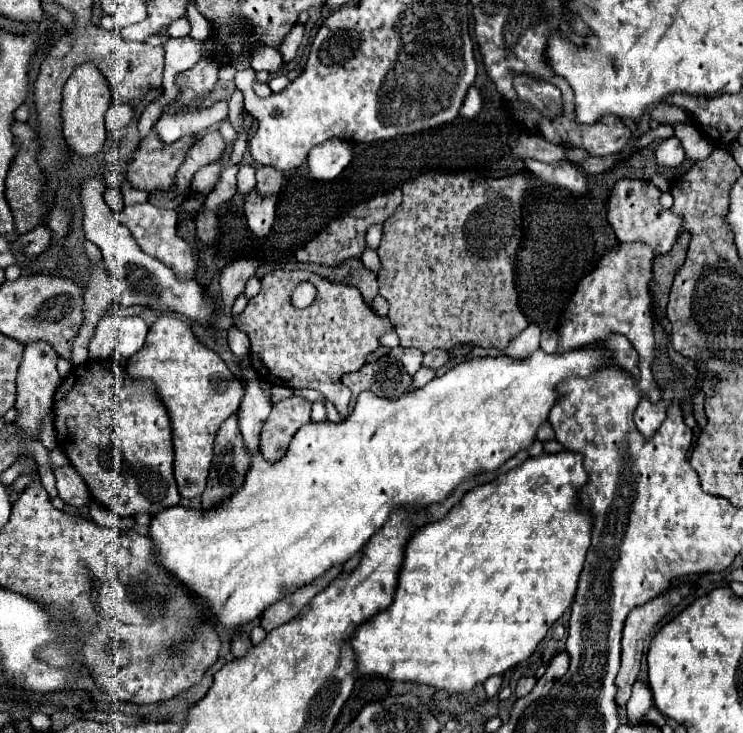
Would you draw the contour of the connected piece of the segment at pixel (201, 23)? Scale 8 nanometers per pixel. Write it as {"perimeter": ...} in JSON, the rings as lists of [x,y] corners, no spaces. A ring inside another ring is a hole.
{"perimeter":[[[194,1],[187,6],[187,19],[191,24],[191,37],[203,41],[212,34],[210,22],[197,11]]]}

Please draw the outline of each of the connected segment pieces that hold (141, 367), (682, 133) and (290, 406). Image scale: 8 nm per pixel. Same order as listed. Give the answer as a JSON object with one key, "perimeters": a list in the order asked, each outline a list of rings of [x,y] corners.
{"perimeters":[[[[159,315],[151,325],[145,347],[127,359],[131,379],[151,381],[157,397],[165,405],[171,419],[175,479],[179,493],[185,499],[199,497],[205,489],[213,441],[221,423],[233,415],[243,399],[243,383],[227,369],[225,361],[205,345],[201,345],[191,327],[173,315]]],[[[693,123],[675,125],[675,135],[677,135],[677,139],[683,143],[685,157],[687,157],[689,161],[705,159],[705,157],[713,151],[713,145],[703,137],[703,133],[701,133]]],[[[299,395],[275,403],[261,431],[263,455],[267,459],[271,457],[279,459],[285,453],[285,447],[289,445],[293,431],[297,431],[303,423],[309,421],[309,413],[311,413],[311,401]]]]}

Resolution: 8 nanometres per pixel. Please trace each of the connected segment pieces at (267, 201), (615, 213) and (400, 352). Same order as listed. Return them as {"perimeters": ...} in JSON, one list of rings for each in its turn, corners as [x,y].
{"perimeters":[[[[251,191],[245,197],[245,219],[255,238],[267,237],[275,222],[275,197],[261,197]]],[[[619,179],[615,183],[607,203],[607,219],[617,235],[617,241],[643,241],[653,249],[655,257],[667,253],[673,247],[681,229],[681,219],[671,211],[661,209],[659,189],[651,181],[643,179]]],[[[397,347],[397,349],[391,349],[389,355],[393,355],[395,359],[399,359],[403,365],[405,365],[405,371],[409,375],[415,375],[419,371],[419,367],[423,365],[423,351],[417,351],[417,349],[403,349],[403,347]]]]}

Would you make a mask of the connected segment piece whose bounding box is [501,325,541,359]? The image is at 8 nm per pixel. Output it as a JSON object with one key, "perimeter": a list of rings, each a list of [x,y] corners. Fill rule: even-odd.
{"perimeter":[[[529,325],[523,333],[519,333],[515,337],[515,341],[511,341],[511,345],[507,345],[501,353],[513,357],[513,359],[525,359],[529,357],[533,351],[539,349],[539,339],[541,339],[541,329],[537,325]]]}

